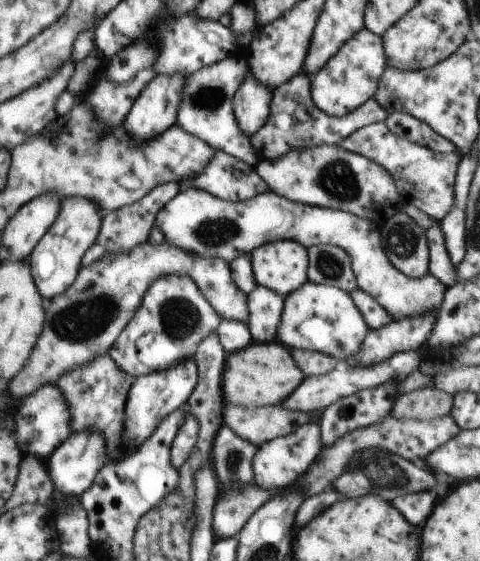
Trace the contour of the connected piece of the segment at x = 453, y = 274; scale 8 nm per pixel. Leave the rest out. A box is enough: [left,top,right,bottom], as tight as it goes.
[426,223,462,288]

